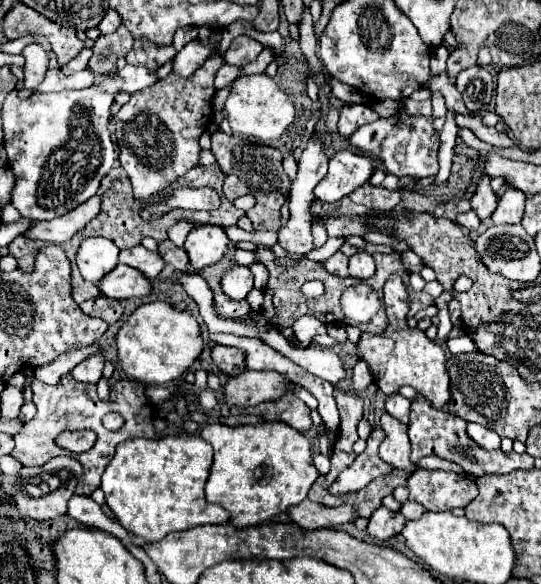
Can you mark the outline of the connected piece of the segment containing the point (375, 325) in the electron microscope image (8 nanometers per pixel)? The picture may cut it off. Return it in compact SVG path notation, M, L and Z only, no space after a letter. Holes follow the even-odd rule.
M263 244L257 246L255 258L257 258L257 262L261 262L261 264L269 270L269 282L267 282L267 288L265 288L265 302L263 302L263 312L265 312L267 324L273 324L273 326L277 326L277 328L287 328L287 326L291 326L293 320L297 320L299 316L311 314L311 316L321 318L321 320L325 320L325 322L337 320L337 322L353 324L353 326L359 326L362 332L370 332L372 334L381 334L385 331L385 328L387 328L388 318L384 307L376 314L375 321L369 324L371 331L367 330L367 322L365 322L365 324L355 324L355 322L351 322L349 318L345 318L345 314L343 314L343 310L341 310L341 304L339 304L339 298L341 298L341 294L343 294L343 290L345 290L347 286L355 286L358 284L356 278L352 278L351 285L351 280L333 276L333 274L325 272L325 268L321 268L321 264L315 264L315 262L311 262L311 260L307 260L307 258L301 258L293 268L277 266L277 264L275 264L275 254L273 254L273 250L271 250L271 248L265 248ZM307 280L321 280L321 282L323 282L323 286L325 286L323 300L321 300L321 298L319 298L319 300L317 300L317 298L305 298L305 296L301 294L301 286L303 286L303 282L307 282Z

